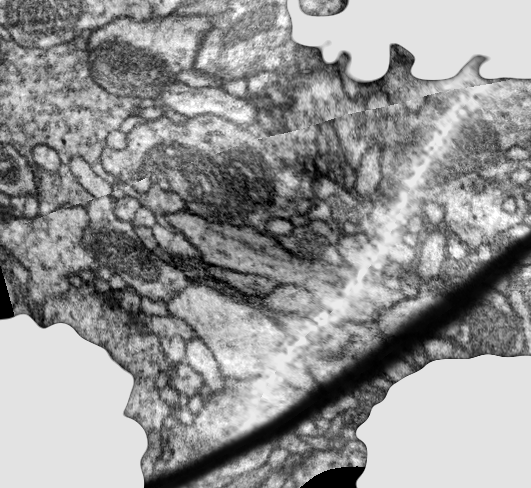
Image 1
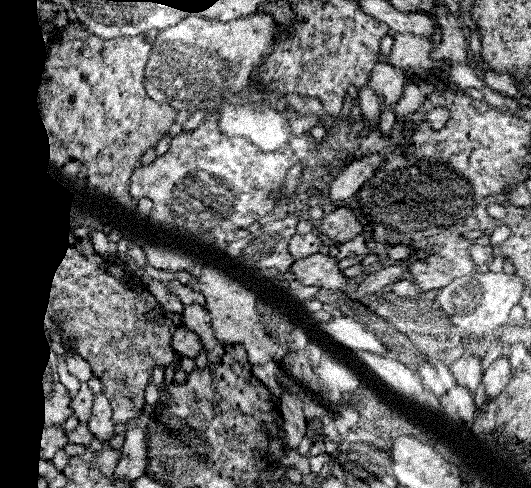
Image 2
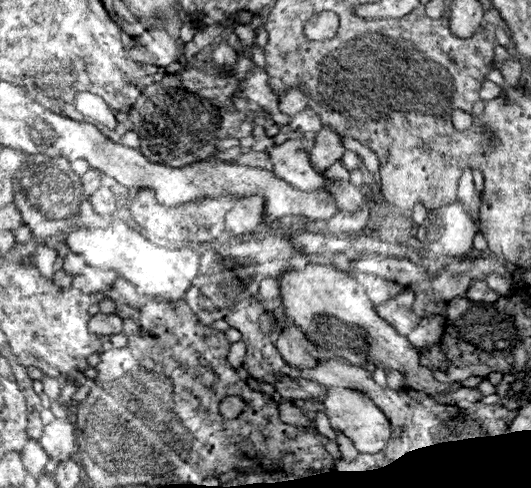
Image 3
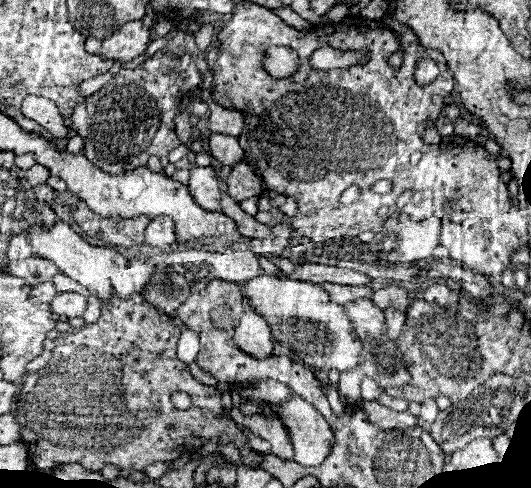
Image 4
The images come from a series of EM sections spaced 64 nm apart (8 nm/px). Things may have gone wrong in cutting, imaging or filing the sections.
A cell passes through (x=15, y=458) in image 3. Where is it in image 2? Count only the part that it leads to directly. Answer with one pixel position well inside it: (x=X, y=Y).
(x=51, y=440)

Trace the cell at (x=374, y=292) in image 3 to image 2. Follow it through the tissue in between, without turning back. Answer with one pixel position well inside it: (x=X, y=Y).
(x=437, y=380)

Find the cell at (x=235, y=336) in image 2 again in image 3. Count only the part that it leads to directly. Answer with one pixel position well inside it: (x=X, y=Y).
(x=150, y=270)

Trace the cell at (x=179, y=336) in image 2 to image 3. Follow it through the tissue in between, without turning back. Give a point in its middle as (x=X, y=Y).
(x=106, y=325)

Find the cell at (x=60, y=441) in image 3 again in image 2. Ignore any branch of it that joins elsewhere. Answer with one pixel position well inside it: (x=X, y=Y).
(x=101, y=424)

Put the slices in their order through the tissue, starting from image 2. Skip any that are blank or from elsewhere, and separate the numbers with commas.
2, 1, 4, 3

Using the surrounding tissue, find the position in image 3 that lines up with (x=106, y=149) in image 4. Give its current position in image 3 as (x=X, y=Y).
(x=163, y=143)

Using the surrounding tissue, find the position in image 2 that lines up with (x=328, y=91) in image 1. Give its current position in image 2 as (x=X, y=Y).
(x=356, y=119)

